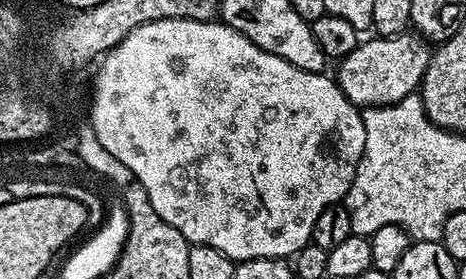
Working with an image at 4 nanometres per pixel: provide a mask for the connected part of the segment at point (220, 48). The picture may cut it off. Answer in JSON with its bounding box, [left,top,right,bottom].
[88,19,365,263]

